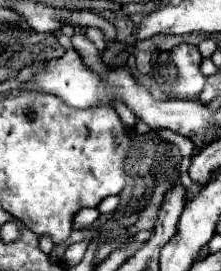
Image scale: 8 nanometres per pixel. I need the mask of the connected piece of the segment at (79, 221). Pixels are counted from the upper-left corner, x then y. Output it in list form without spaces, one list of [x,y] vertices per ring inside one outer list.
[[[82,208],[73,220],[73,228],[80,230],[85,226],[91,225],[100,217],[100,212],[97,208]]]

